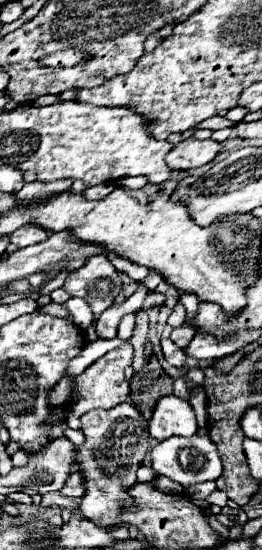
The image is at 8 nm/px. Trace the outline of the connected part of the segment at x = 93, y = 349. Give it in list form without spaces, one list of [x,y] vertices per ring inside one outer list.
[[[96,339],[96,341],[86,343],[86,345],[84,345],[84,351],[82,351],[76,359],[72,359],[72,363],[68,365],[68,373],[66,373],[66,375],[72,375],[72,377],[80,375],[88,365],[92,365],[92,363],[94,363],[96,359],[100,359],[104,353],[108,353],[110,349],[116,349],[116,347],[120,347],[120,345],[122,345],[120,339],[110,339],[110,341],[106,341],[106,339]]]

